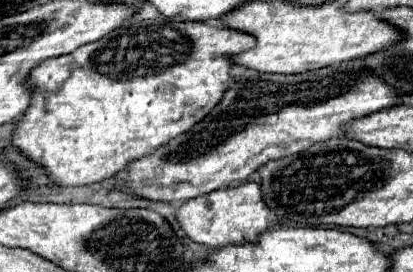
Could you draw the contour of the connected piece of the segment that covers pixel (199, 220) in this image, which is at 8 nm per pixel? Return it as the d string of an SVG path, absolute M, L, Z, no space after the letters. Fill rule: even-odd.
M242 183L238 187L224 187L210 191L196 199L184 201L174 215L178 219L178 225L194 243L208 247L224 247L228 243L242 243L244 239L256 241L256 237L262 231L274 225L266 221L266 217L274 213L268 211L268 207L264 207L264 201L260 199L258 183Z

